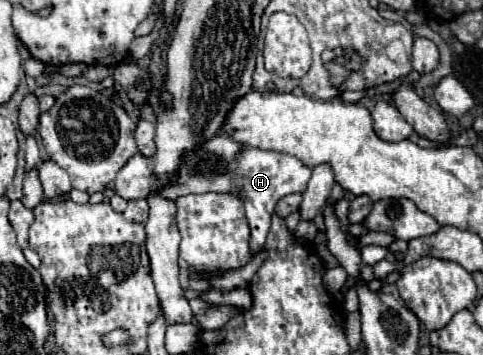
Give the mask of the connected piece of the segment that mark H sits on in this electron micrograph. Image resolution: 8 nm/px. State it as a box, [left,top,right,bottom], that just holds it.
[163,134,311,252]

